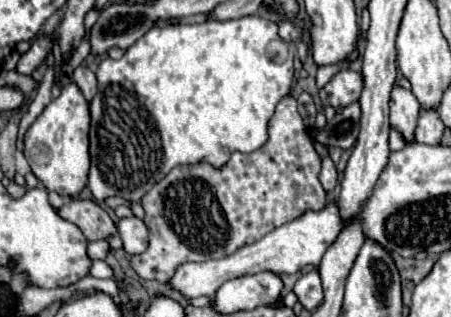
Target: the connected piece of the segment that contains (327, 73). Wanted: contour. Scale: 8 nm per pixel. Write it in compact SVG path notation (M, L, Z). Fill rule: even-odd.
M319 68L317 70L317 76L315 76L315 82L317 82L317 90L321 90L333 76L335 72L339 72L341 68Z

